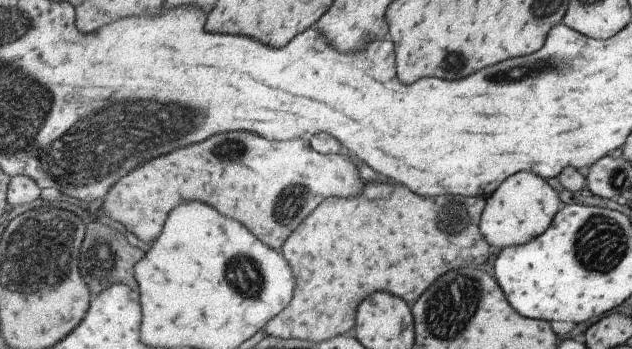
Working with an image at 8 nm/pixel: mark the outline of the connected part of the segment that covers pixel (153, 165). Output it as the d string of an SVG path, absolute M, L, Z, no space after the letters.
M241 131L223 133L223 135L213 135L213 139L207 139L203 143L189 145L173 153L161 155L137 167L131 175L125 175L125 179L119 179L119 183L113 185L109 195L98 205L107 211L109 217L123 223L125 228L135 233L139 239L151 243L161 235L167 215L177 205L181 205L183 201L197 199L197 201L213 203L213 207L217 207L219 211L225 211L225 215L233 215L233 219L241 219L241 223L247 223L247 227L255 235L261 235L265 243L279 249L285 245L289 235L303 223L303 219L307 219L307 215L326 199L335 196L344 198L356 196L364 192L366 181L359 177L357 167L346 156L345 153L322 154L305 139L277 143L277 141L267 141L253 133L241 133Z

